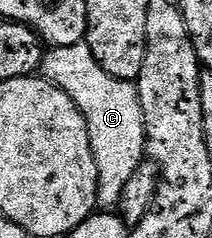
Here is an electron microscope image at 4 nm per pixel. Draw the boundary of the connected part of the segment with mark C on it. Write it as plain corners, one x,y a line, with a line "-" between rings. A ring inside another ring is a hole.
84,41
76,45
50,47
43,54
40,75
68,93
76,109
80,109
88,125
92,157
98,170
98,207
117,208
124,185
128,185
136,165
140,165
146,155
144,109
140,105
137,86
129,79
117,79
104,73
96,57
92,57
92,49

